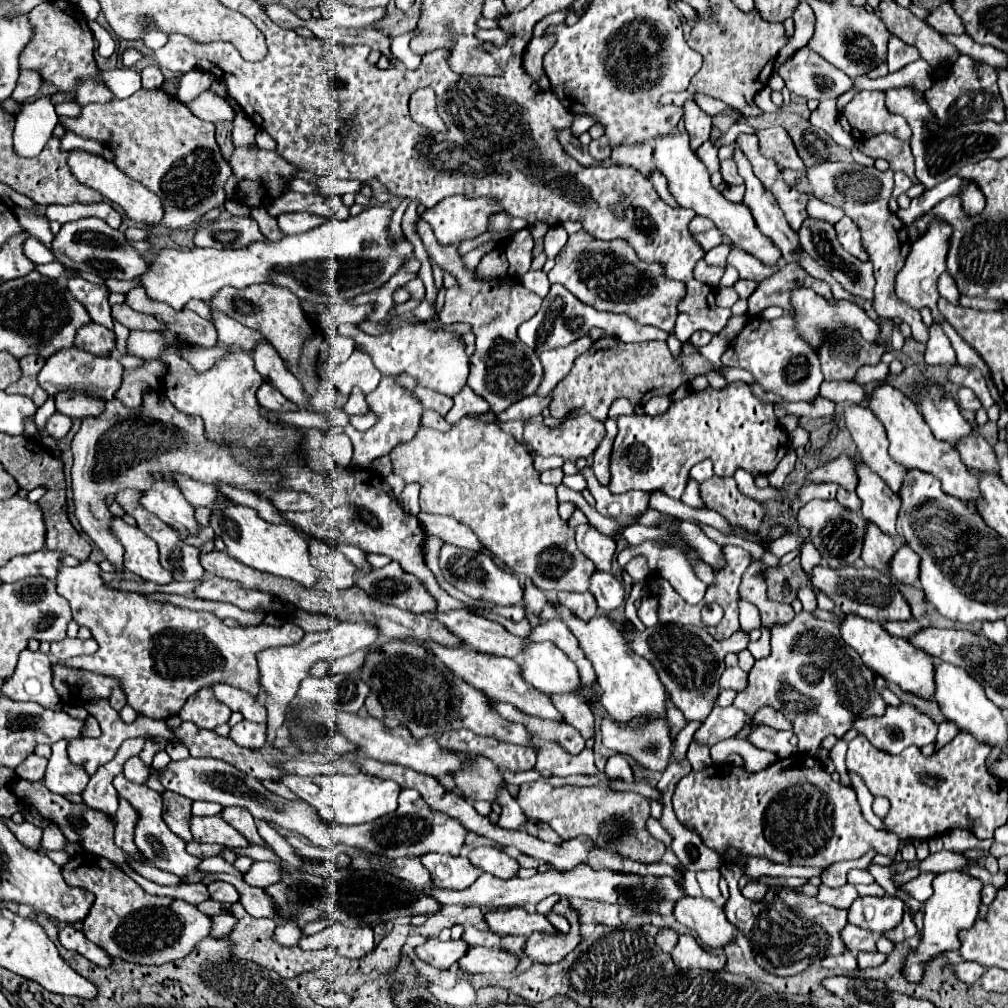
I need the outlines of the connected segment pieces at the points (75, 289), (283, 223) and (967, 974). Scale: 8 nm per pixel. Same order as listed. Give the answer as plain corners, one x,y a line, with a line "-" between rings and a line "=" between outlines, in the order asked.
74,276
74,278
68,280
68,288
76,296
76,300
80,300
84,304
84,308
88,310
90,318
96,324
106,326
108,330
113,331
113,319
110,316
110,304
108,304
110,290
106,286
90,284
90,282
=
280,214
278,218
278,228
284,232
284,234
300,234
304,230
312,230
316,226
320,226
324,222
324,218
320,216
314,216
314,214
=
962,962
962,964
952,966
952,968
954,968
956,976
958,976
962,982
966,982
966,984
978,982
978,980
982,978
982,974
986,972
986,968
984,968
982,964
978,964
978,962

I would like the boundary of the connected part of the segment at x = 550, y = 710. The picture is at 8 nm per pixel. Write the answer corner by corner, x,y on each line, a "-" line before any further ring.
424,644
430,646
432,654
436,654
436,658
440,658
454,674
458,674
460,678
464,678
468,684
478,686
478,690
486,692
490,698
498,700
498,702
506,702
510,706
514,706
516,710
536,716
536,718
548,718
548,720
556,720
556,722
564,722
562,714
552,706
552,700
548,694
536,690
532,684
528,684
522,678
522,668
520,662
516,662
514,658
500,658
500,656
492,656
492,654
480,654
468,648
460,648
460,650
444,650
444,646
436,646
436,644

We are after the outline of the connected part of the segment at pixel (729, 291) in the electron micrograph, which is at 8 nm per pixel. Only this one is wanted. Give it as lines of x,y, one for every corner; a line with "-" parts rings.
720,286
720,288
716,290
716,304
718,304
718,307
732,308
732,304
734,304
736,300
738,300
738,294
734,292
734,288

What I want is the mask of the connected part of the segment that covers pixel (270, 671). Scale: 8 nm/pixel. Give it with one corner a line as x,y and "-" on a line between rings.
338,622
332,630
326,632
314,632
306,634
298,644
294,646
280,646
280,648
266,648
258,654
258,666
260,666
260,682
266,692
264,706
268,710
268,732
266,732
266,742
272,744
276,740
276,730
284,724
284,716
288,710
288,704
296,698
300,682
308,676
310,666
316,660
328,660
332,662
334,658
348,656
356,650
370,648
378,642
380,630
372,622

